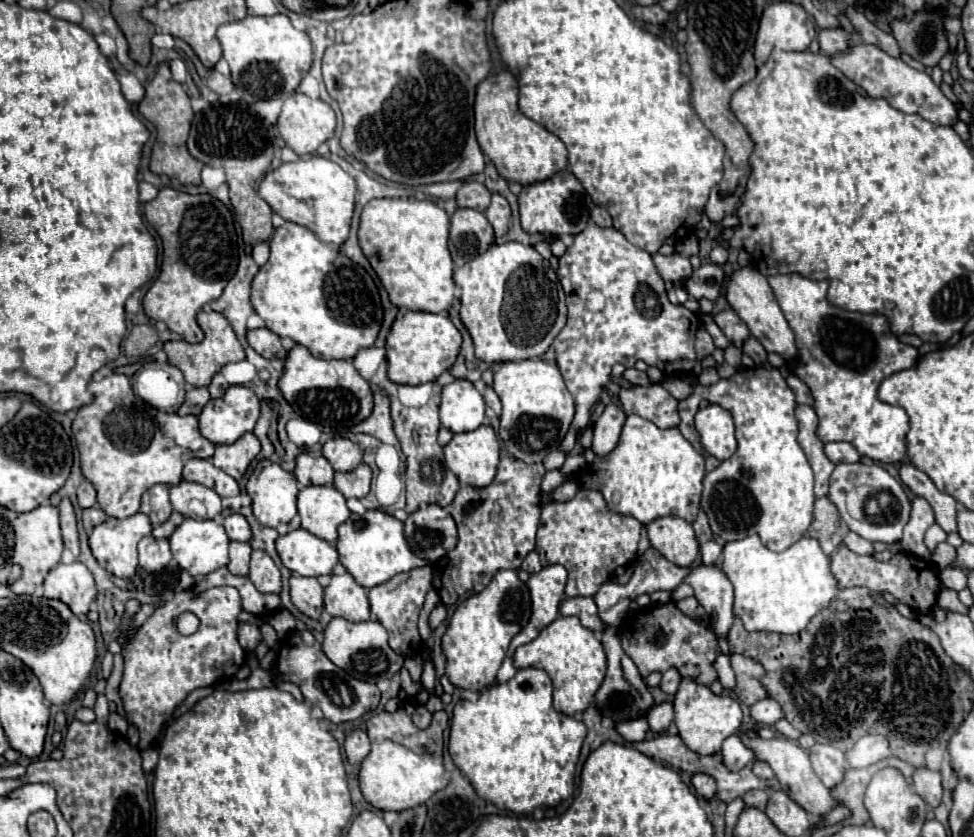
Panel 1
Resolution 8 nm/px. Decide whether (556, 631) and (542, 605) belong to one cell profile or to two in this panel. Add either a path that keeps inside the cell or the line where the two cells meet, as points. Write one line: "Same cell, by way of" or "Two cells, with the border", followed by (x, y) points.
Two cells, with the border (512, 658), (519, 646), (535, 640), (541, 633), (541, 630), (547, 628), (560, 615)

